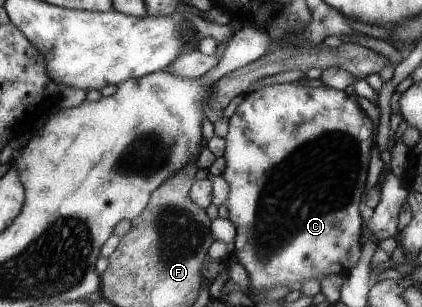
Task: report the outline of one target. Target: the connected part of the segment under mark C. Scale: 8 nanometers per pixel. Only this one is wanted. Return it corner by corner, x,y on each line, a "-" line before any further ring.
298,82
265,86
262,90
245,94
242,103
233,116
229,118
228,133
225,136
226,150
224,153
225,168
221,174
230,186
229,219
235,224
237,235
231,246
235,260
242,264
249,274
251,289
268,289
269,287
288,287
296,281
305,283
310,279
319,282
330,274
346,275
361,260
360,236
362,236
362,219
360,218
360,200
366,186
366,172
370,164
370,150
376,136
376,126
368,118
364,109
358,106
356,94
350,96
326,85
318,87
299,86

